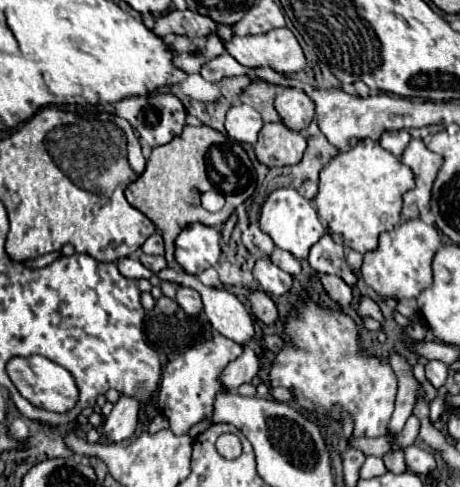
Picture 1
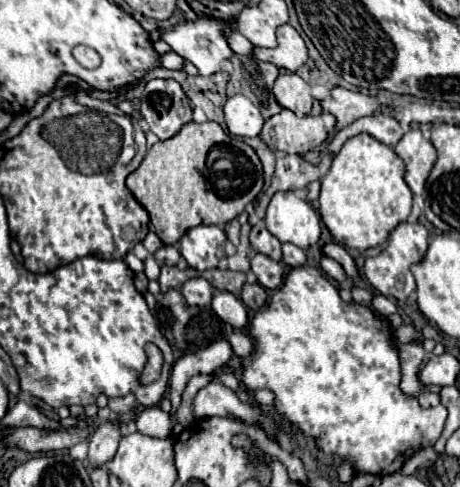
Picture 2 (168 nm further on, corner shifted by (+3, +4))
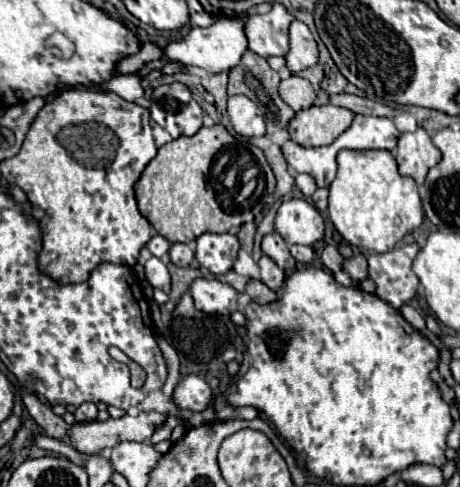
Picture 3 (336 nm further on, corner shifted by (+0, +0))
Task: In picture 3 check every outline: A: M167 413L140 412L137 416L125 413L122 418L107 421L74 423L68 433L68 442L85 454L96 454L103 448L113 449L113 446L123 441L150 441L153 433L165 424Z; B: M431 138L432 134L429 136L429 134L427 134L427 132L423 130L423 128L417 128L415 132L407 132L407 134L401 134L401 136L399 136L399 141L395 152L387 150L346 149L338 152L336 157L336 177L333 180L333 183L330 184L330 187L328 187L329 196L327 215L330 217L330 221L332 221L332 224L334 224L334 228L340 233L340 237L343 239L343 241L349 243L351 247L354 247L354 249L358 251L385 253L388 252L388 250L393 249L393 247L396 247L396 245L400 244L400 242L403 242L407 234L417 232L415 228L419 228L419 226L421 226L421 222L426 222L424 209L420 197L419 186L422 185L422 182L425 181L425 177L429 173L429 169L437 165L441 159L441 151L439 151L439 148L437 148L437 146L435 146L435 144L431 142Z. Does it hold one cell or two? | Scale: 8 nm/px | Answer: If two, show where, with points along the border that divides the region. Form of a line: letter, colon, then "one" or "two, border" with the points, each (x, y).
A: one
B: two, border (394, 152), (398, 170), (403, 175), (409, 176), (418, 186)

